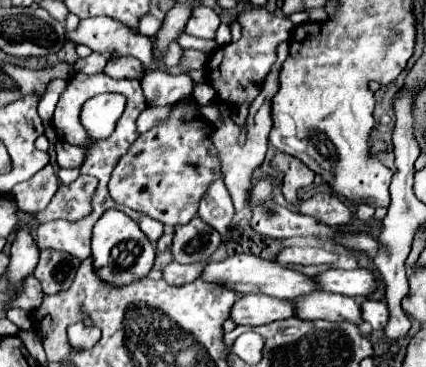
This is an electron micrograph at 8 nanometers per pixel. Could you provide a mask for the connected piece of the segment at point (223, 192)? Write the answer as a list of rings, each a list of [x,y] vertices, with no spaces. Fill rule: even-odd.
[[[216,180],[208,188],[204,198],[200,200],[198,216],[206,224],[210,224],[214,230],[218,230],[222,236],[230,230],[232,218],[234,218],[234,206],[232,206],[230,194],[228,194],[228,190],[226,190],[222,180]]]

